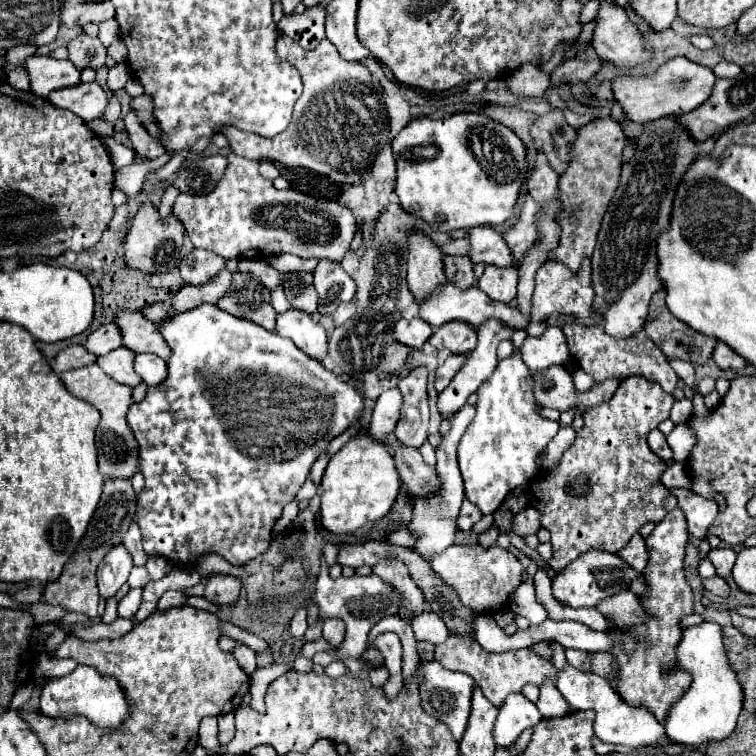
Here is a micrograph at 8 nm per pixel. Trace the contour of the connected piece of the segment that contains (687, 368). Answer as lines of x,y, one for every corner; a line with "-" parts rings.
672,360
670,366
672,366
674,372
686,382
686,386
690,386
690,388
696,390
696,386
694,386
694,366
692,366
690,362
684,362
684,360

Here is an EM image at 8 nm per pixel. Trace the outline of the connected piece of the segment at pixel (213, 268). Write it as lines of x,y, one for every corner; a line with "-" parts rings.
194,250
180,262
180,274
188,284
206,284
210,278
216,278
224,268
226,260
206,250

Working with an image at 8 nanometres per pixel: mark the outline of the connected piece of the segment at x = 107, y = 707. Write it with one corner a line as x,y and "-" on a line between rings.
80,664
74,672
62,678
48,680
44,684
44,694
40,696
40,704
44,710
44,716
48,718
76,718
84,716
92,726
102,730
116,730
130,718
130,700
126,698
124,688
120,688
120,682
114,676
102,676
96,668

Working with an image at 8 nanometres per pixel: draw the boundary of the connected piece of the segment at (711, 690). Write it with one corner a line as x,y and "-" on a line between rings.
702,622
682,630
680,644
676,646
676,664
692,676
688,690
670,706
664,728
670,740
682,742
686,746
698,746
708,740
724,740
732,734
736,718
742,706
742,690
736,674
728,666
728,658
722,646
722,628
714,622

